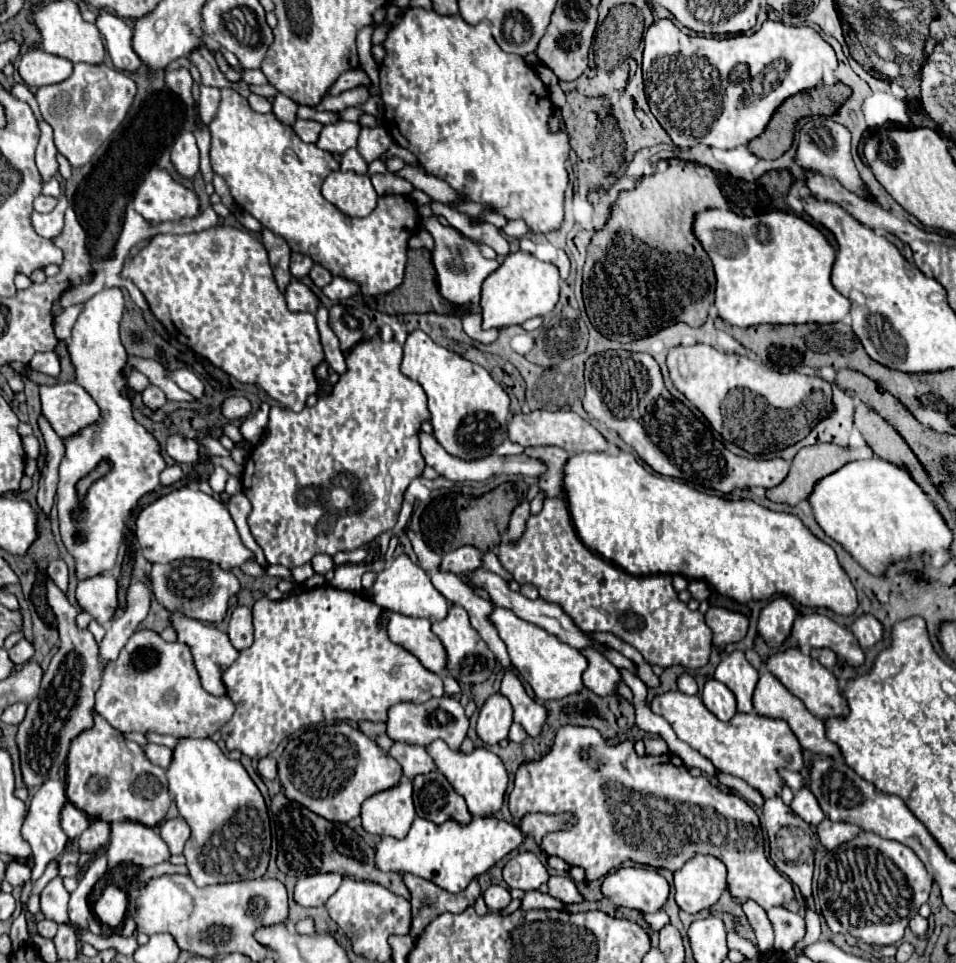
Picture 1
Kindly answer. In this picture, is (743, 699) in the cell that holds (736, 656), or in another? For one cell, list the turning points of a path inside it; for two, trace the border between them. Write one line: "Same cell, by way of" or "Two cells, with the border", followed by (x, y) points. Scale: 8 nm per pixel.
Same cell, by way of (741, 691)

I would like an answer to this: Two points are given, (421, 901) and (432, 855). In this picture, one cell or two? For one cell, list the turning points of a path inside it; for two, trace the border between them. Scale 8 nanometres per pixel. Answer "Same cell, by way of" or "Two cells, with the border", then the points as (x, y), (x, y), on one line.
Two cells, with the border (403, 875), (414, 874), (414, 876), (434, 882), (435, 886), (440, 886), (440, 888), (451, 893), (464, 891), (472, 880), (477, 879)

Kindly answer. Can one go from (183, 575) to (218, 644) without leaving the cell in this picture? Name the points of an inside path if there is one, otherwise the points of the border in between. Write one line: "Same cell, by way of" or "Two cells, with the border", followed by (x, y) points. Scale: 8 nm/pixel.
Two cells, with the border (171, 613), (177, 612), (186, 615), (188, 618), (195, 618), (196, 620), (201, 620), (205, 623), (214, 624)

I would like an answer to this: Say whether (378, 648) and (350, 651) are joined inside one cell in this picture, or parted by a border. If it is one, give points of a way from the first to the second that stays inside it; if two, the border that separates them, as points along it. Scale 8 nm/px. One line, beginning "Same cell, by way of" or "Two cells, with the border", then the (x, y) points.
Same cell, by way of (368, 656)

